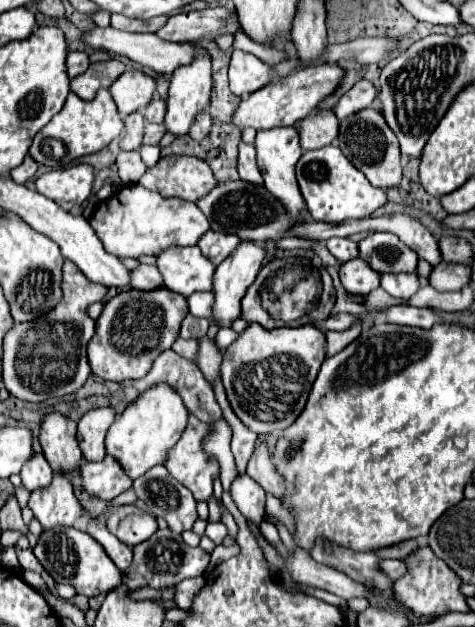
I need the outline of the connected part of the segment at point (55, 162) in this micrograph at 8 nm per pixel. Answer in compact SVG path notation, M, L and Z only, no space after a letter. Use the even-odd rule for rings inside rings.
M100 90L94 100L86 102L78 98L74 92L68 94L64 108L56 114L34 138L30 146L30 156L44 166L50 168L66 168L72 160L82 158L86 154L94 154L106 148L114 138L118 138L124 130L124 122L118 116L116 104L112 100L110 90Z

